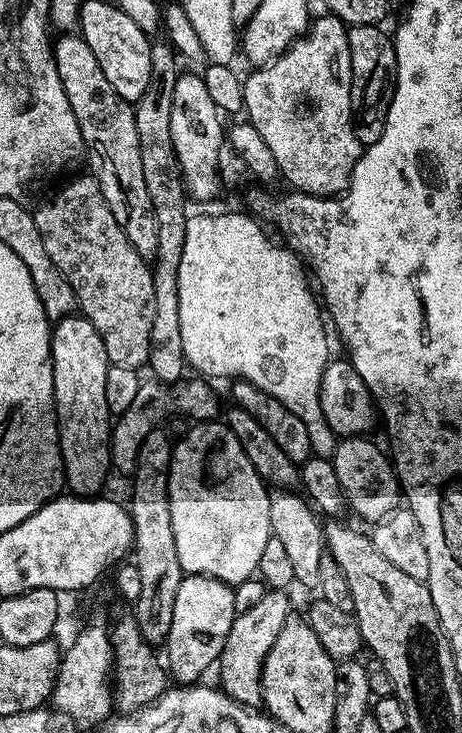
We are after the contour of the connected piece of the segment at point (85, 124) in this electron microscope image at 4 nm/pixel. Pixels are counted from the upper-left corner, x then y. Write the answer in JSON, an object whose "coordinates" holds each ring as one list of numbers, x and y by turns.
{"coordinates":[[57,36,60,37,55,37,52,57,58,66,58,78,62,78,62,90,66,90,66,98,70,98,70,110,74,110,74,118,78,118,78,130,84,139,87,167,92,167,89,169,102,190,102,198,106,198,110,214,118,218,118,226,122,226,126,238,130,238,130,246,134,246,140,256,155,257,158,250,158,218,154,218,154,206,146,191,146,178,142,175,142,150,138,150,138,126,133,105,123,100,118,90,114,90,114,86,110,86,106,74,102,74,102,66,98,66,98,58,94,58,94,53,90,51,90,46,86,46,83,36]]}

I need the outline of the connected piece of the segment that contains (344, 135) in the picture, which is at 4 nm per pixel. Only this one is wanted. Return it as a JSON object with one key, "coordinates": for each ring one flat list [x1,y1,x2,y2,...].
{"coordinates":[[323,14,311,21,310,27,275,60,257,67,243,77,244,112,247,123,262,134,262,142,274,154,276,171,289,180,291,187,310,196,339,197,347,188,354,166,360,161,362,146,352,129,352,67,348,28,337,16]]}

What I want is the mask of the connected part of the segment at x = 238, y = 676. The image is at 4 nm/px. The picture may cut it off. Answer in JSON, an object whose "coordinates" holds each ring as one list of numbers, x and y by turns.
{"coordinates":[[284,590,265,591,262,602,250,606,250,610,239,613,230,626,230,634,226,634,226,646,218,661,218,669,220,668,218,684,229,698,237,700,239,704,256,706,261,703,260,675,264,659,266,654,270,654,270,646,274,646,274,638,278,638,278,630,286,626,293,611,288,594]]}

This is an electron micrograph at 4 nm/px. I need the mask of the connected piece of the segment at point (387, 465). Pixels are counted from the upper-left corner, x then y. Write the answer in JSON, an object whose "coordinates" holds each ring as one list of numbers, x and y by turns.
{"coordinates":[[349,436,341,439,336,445,336,451,330,457,334,466,334,474,338,474,338,482,344,491,344,499,349,509,353,508,367,522,384,520,391,512,395,512,402,504,402,489,391,459,380,453,376,444,371,444,364,436]]}

